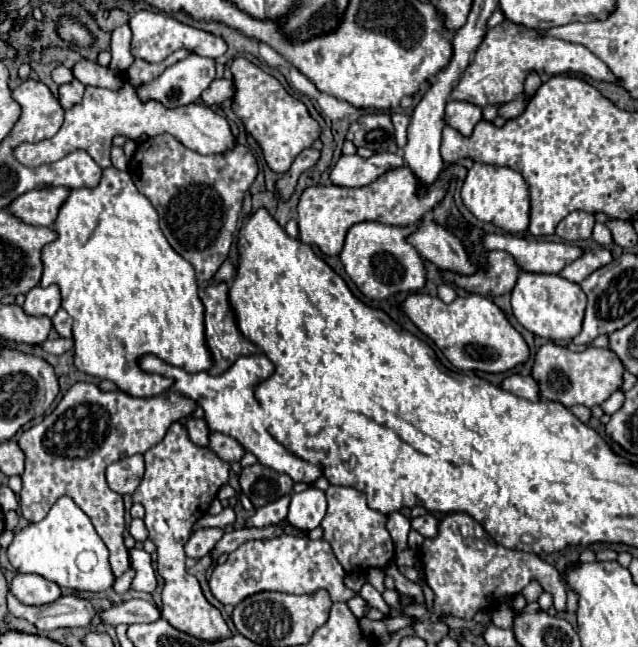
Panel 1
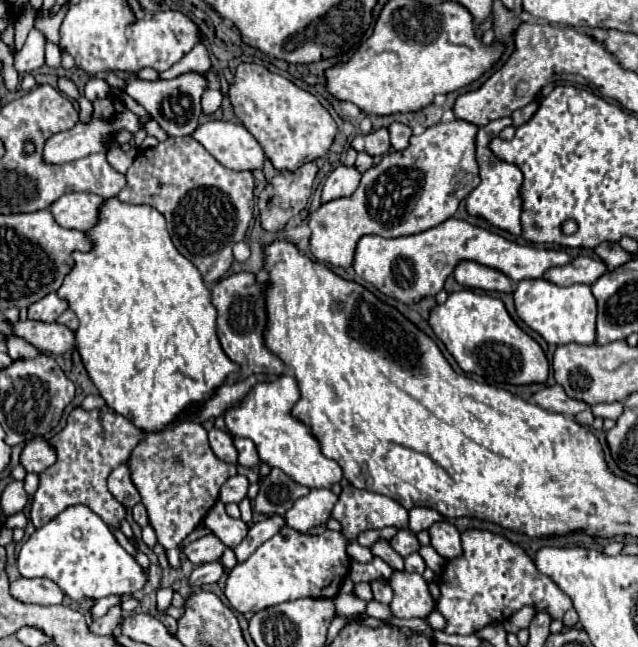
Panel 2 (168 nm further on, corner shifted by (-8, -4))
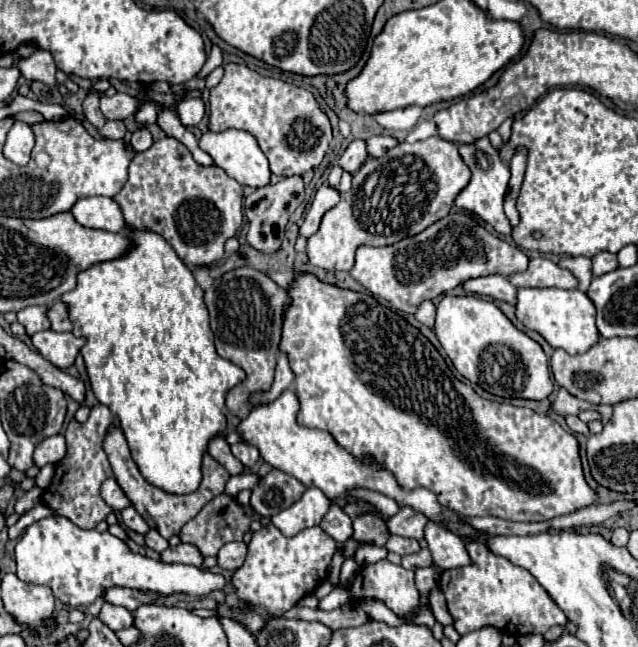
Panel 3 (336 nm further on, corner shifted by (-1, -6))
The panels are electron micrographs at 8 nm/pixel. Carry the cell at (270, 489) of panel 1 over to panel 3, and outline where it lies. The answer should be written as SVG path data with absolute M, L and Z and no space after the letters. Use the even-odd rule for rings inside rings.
M272 469L252 489L250 505L262 517L272 517L302 497L306 487L292 475Z

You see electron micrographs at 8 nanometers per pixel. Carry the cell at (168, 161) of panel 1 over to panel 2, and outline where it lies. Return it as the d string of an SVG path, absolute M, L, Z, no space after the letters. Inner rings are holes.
M167 137L157 147L141 151L125 177L127 185L117 195L119 201L155 207L167 219L177 251L201 271L207 285L219 281L233 261L233 245L245 239L253 217L253 171L223 167L193 137Z

